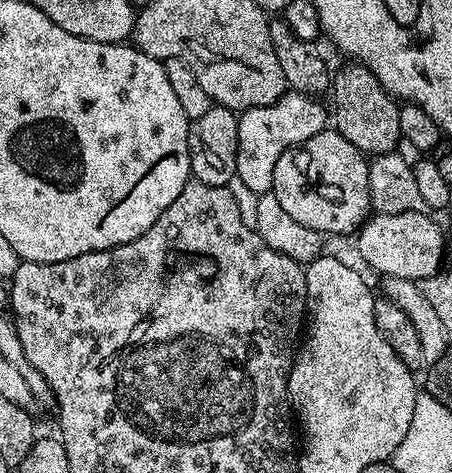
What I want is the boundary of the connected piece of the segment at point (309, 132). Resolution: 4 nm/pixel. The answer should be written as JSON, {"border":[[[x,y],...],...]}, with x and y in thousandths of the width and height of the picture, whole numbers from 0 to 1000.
{"border":[[[637,192],[613,216],[591,228],[551,228],[529,245],[524,266],[524,351],[520,370],[562,410],[600,404],[600,364],[613,351],[613,334],[631,317],[655,313],[728,262],[728,237],[706,222],[692,203],[668,203],[662,195]]]}

